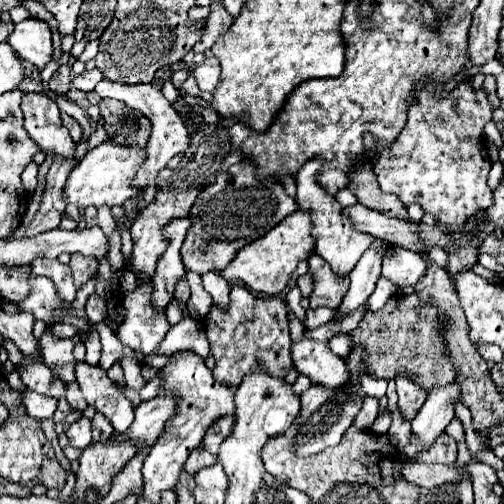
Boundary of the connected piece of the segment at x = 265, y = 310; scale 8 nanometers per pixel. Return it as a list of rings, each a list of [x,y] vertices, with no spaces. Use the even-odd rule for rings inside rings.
[[[235,284],[231,288],[231,302],[227,310],[221,310],[217,304],[213,304],[209,314],[203,318],[203,326],[211,346],[211,356],[215,358],[213,375],[220,383],[239,386],[241,378],[251,370],[255,362],[263,362],[271,376],[285,376],[293,366],[289,354],[291,338],[287,326],[287,310],[277,296],[255,296],[253,292],[247,292],[245,286]]]

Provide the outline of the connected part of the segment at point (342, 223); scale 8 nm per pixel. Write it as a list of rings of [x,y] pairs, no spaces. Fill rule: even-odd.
[[[315,156],[315,158],[307,160],[301,166],[301,170],[297,172],[297,176],[295,176],[295,182],[297,182],[297,204],[299,204],[299,208],[313,212],[313,224],[315,224],[313,236],[317,240],[315,242],[315,252],[319,256],[323,256],[331,264],[331,268],[335,272],[349,274],[355,268],[355,264],[359,262],[359,258],[363,256],[363,252],[369,248],[369,244],[375,238],[367,236],[365,232],[357,232],[351,226],[351,218],[343,212],[343,206],[319,184],[317,174],[319,174],[321,162],[323,162],[323,158],[321,156]]]

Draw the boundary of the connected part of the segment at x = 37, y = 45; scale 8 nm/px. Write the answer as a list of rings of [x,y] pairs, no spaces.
[[[27,18],[15,24],[15,30],[7,36],[7,44],[13,46],[19,58],[29,60],[39,70],[51,60],[53,54],[49,26],[35,18]]]

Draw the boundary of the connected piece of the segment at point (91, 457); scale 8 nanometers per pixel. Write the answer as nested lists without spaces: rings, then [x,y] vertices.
[[[115,436],[103,444],[93,442],[79,458],[81,468],[77,472],[75,496],[85,496],[87,488],[95,488],[99,494],[107,494],[115,474],[135,456],[135,444],[119,444]]]

